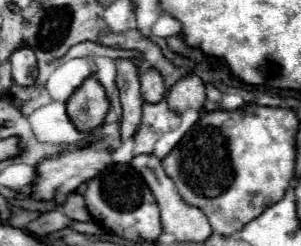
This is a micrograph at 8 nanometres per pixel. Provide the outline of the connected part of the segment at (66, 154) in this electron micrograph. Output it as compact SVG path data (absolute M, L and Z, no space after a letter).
M72 147L68 151L62 151L58 157L44 159L36 169L38 179L34 183L34 197L62 201L66 195L76 191L80 183L96 177L104 167L110 165L110 161L112 161L112 149L108 147Z

